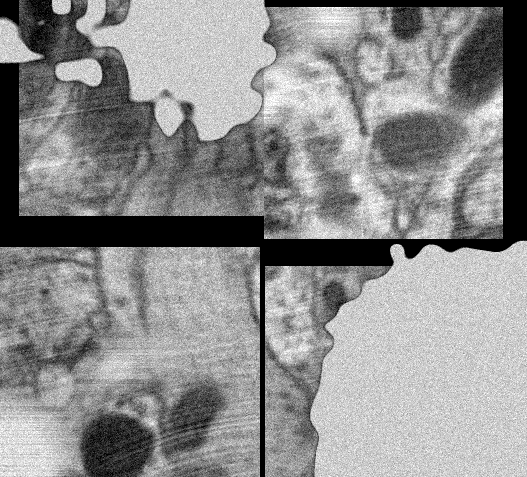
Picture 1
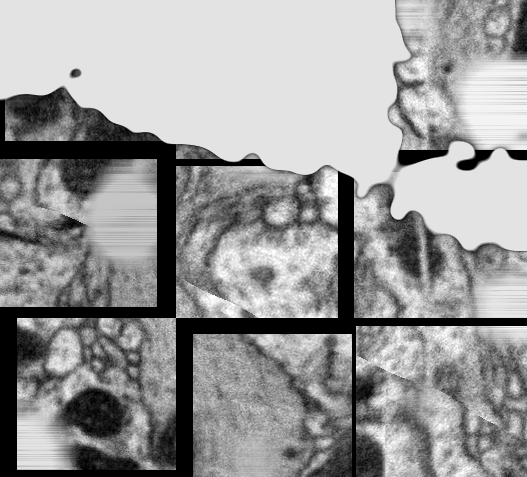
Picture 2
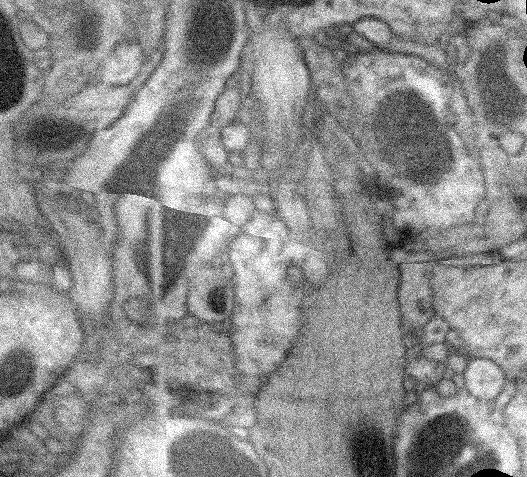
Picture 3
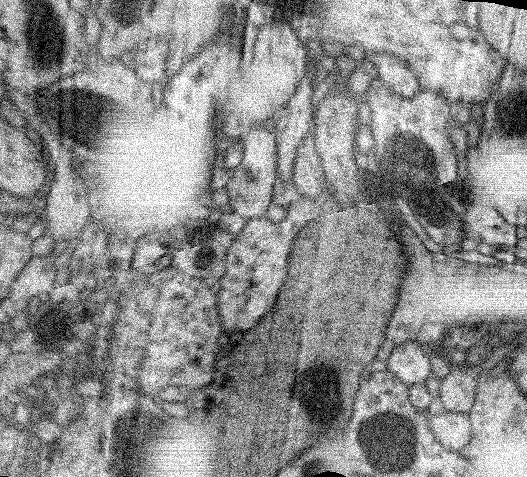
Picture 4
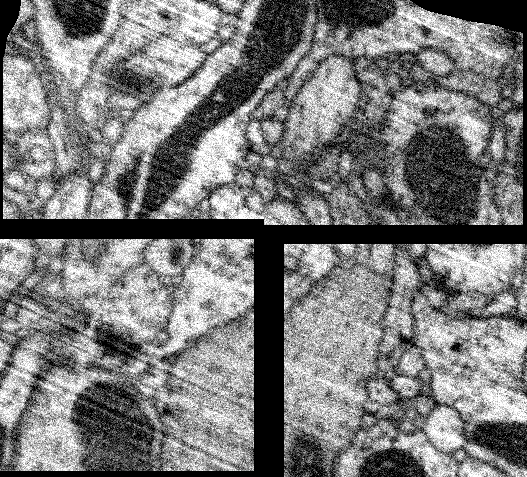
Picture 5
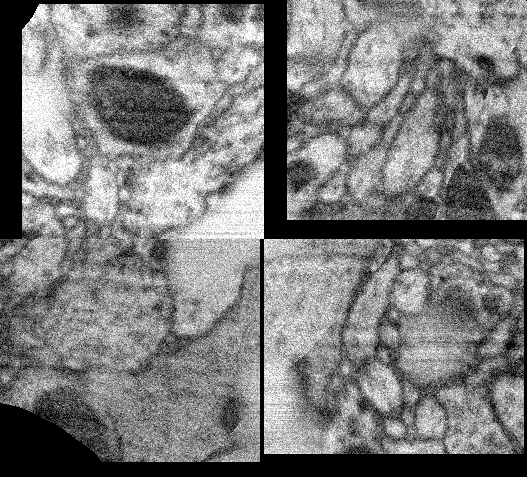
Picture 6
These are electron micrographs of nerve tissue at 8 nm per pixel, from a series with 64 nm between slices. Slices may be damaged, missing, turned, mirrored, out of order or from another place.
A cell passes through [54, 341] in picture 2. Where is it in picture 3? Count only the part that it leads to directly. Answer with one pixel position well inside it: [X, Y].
[483, 377]

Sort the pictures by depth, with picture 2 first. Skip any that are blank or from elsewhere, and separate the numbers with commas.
2, 5, 3, 1, 4, 6

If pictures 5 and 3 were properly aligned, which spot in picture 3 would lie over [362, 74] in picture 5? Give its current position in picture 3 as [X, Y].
[307, 55]

